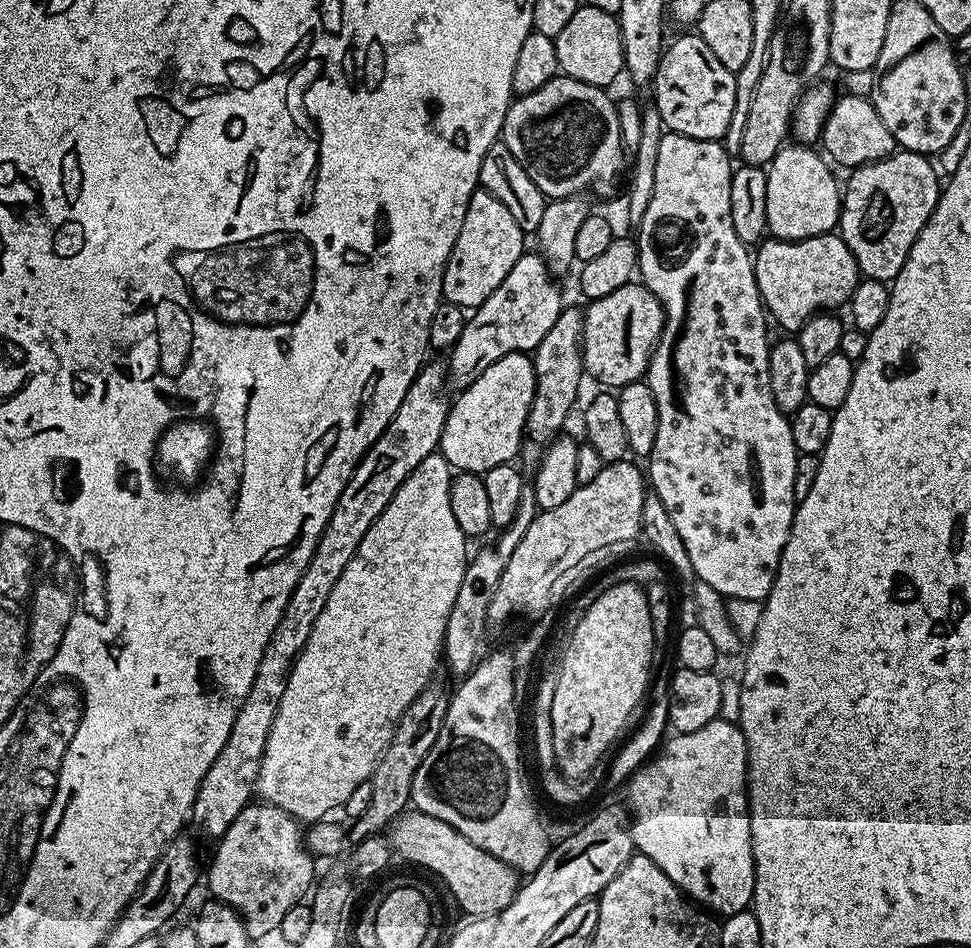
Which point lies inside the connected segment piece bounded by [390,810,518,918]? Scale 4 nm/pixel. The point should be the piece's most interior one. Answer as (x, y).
(481, 884)

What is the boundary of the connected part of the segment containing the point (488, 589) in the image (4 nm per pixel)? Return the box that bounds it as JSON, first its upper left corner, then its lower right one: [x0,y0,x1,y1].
[443,482,538,678]

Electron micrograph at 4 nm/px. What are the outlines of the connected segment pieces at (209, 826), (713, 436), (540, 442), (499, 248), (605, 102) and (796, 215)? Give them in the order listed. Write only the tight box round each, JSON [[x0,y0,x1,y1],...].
[[191,363,450,837],[638,131,798,601],[519,307,585,470],[442,187,526,310],[502,74,626,200],[766,142,842,240]]

